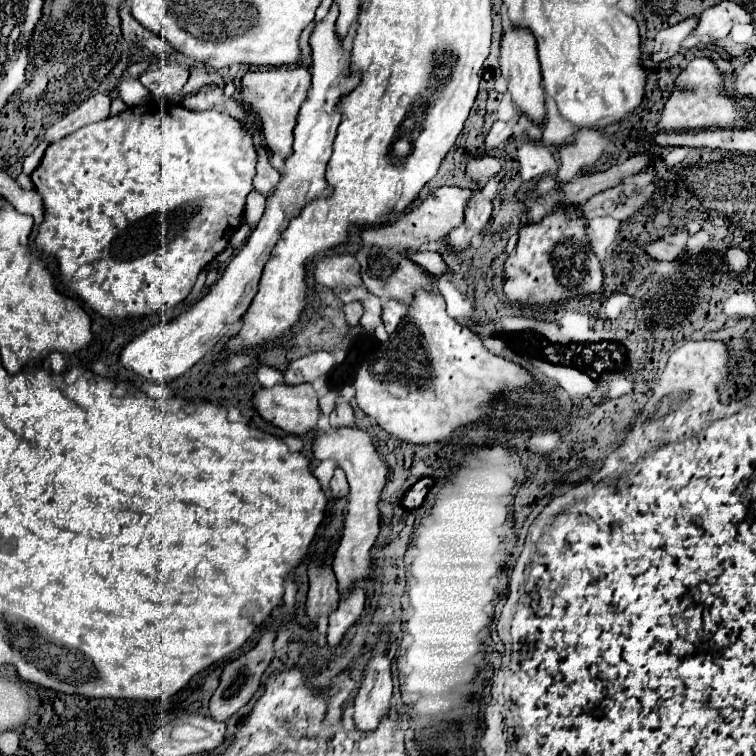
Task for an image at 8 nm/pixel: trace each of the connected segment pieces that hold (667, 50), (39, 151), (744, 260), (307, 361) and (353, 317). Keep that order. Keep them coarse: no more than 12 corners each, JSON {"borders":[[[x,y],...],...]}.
{"borders":[[[686,18],[656,34],[652,60],[668,60],[698,26]],[[40,142],[38,148],[24,160],[24,174],[40,164],[46,142]],[[730,246],[726,250],[732,274],[750,266],[750,252]],[[314,352],[288,366],[284,384],[314,382],[332,368],[330,352]],[[346,304],[346,320],[352,326],[364,314],[362,304]]]}

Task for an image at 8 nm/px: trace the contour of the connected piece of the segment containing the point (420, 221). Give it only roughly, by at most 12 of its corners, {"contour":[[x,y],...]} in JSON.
{"contour":[[438,188],[362,242],[398,252],[444,240],[474,190]]}

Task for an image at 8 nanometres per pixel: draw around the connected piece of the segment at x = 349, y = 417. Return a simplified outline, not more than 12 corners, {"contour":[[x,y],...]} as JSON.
{"contour":[[346,398],[330,414],[332,428],[354,428],[354,410]]}

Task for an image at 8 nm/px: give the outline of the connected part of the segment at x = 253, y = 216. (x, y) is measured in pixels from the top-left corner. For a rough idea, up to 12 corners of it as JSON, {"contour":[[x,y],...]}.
{"contour":[[256,190],[247,196],[245,221],[258,224],[266,199]]}

